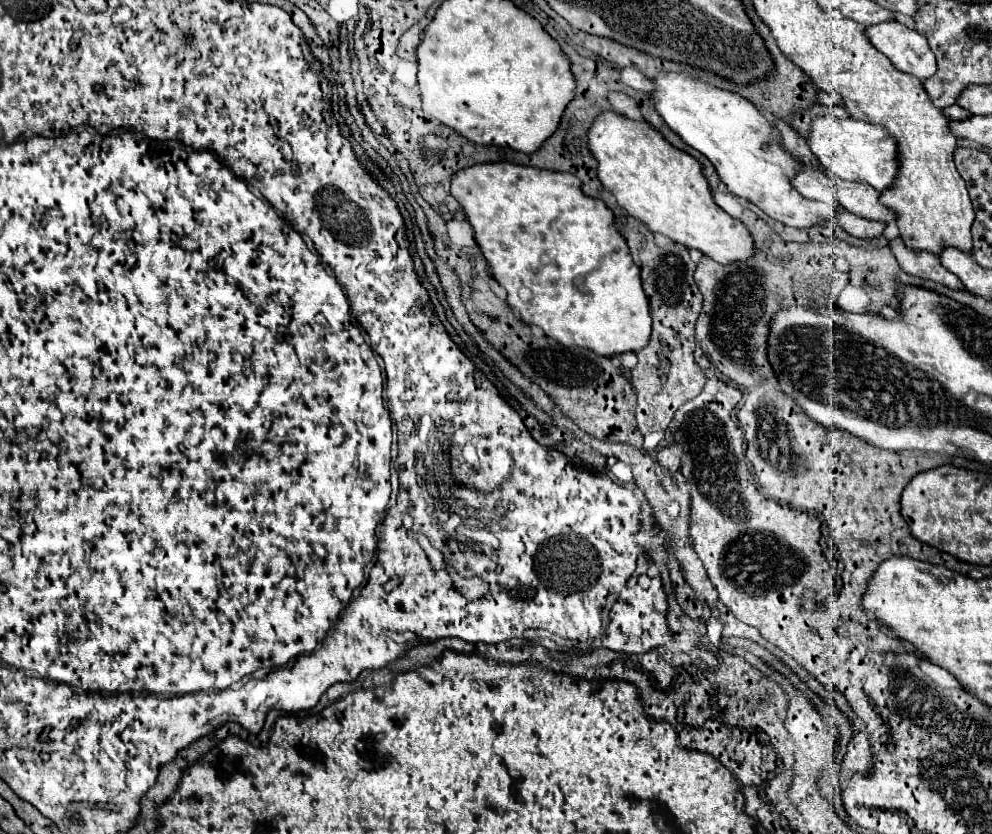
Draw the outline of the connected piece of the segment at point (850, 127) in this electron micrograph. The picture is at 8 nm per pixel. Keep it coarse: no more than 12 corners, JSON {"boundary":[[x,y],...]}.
{"boundary":[[817,116],[809,146],[841,180],[879,192],[897,176],[897,144],[875,124]]}

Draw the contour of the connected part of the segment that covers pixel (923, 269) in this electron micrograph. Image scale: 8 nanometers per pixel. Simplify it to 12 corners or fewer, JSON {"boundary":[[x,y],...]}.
{"boundary":[[889,240],[893,256],[907,274],[963,288],[959,278],[929,252],[913,252]]}

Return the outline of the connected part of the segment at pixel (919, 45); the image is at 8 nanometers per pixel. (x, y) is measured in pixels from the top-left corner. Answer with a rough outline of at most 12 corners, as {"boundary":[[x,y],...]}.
{"boundary":[[899,22],[865,36],[901,72],[927,80],[935,54],[925,36]]}

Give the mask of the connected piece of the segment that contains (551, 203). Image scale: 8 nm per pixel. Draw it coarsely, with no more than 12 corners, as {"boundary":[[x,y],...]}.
{"boundary":[[475,164],[451,192],[521,322],[639,352],[641,270],[565,172]]}

